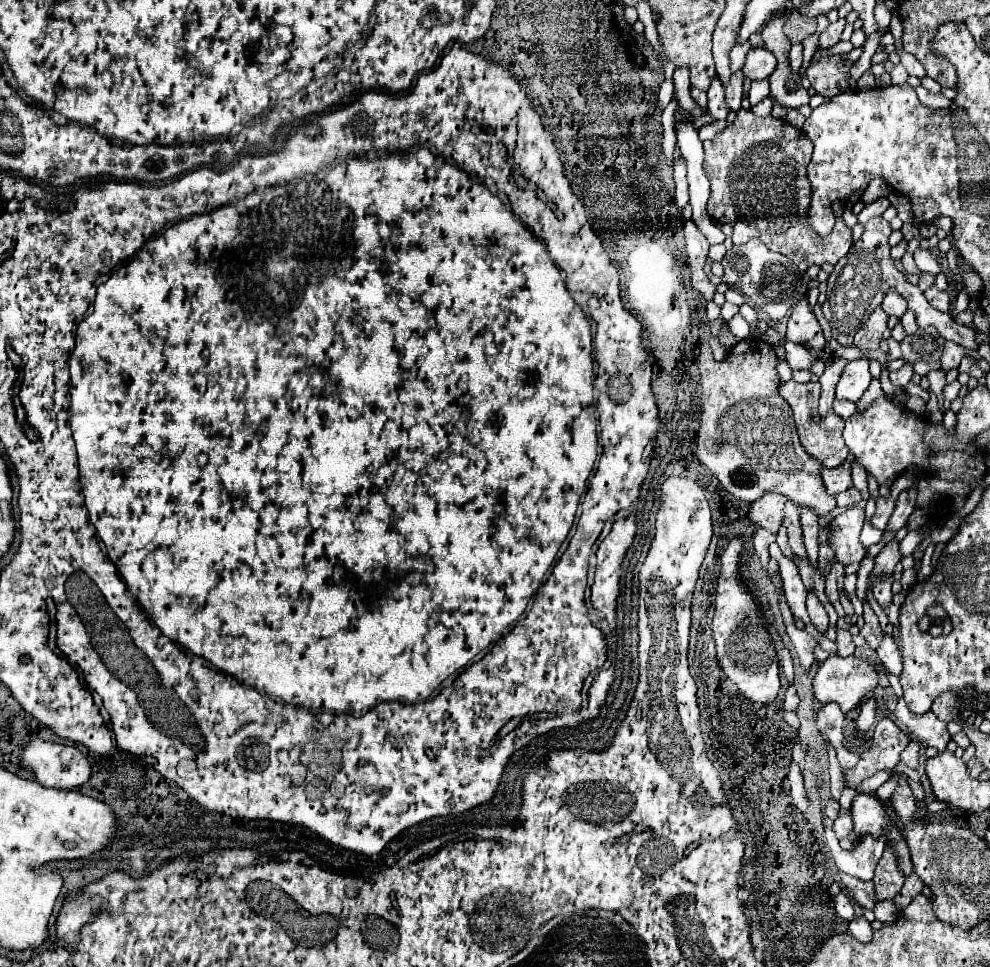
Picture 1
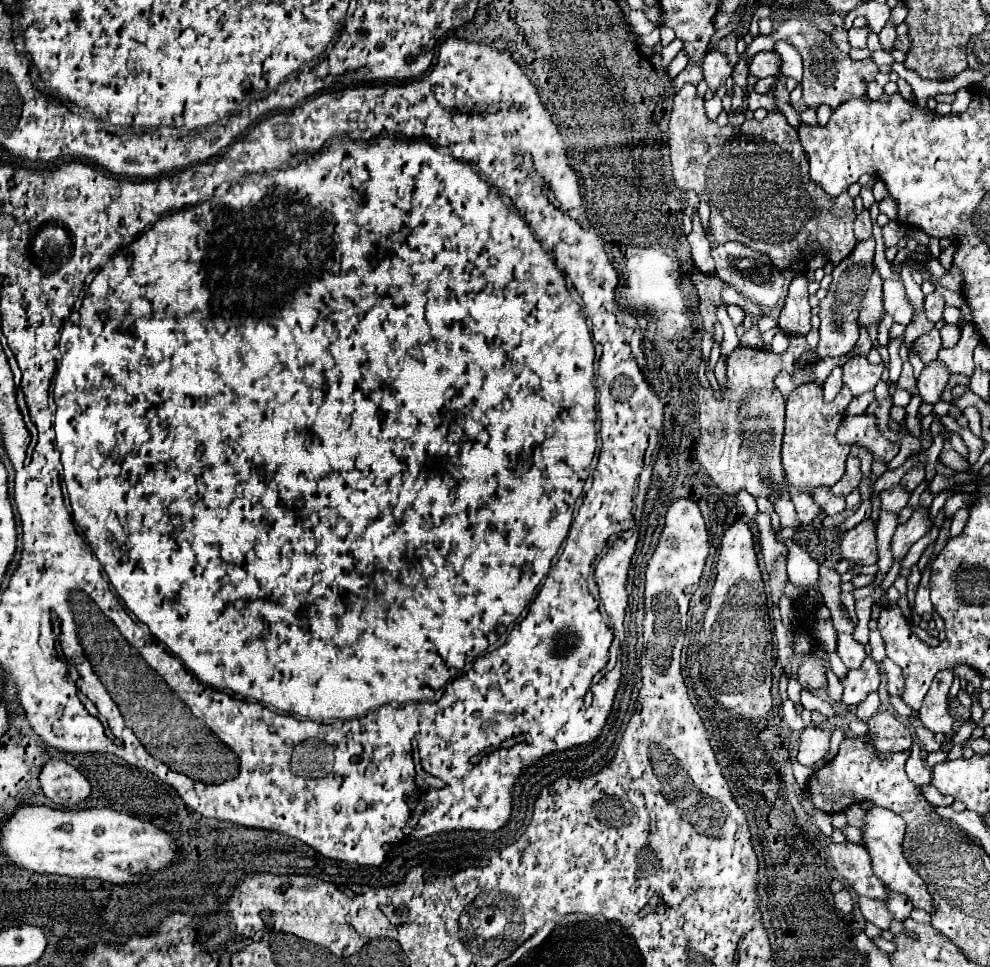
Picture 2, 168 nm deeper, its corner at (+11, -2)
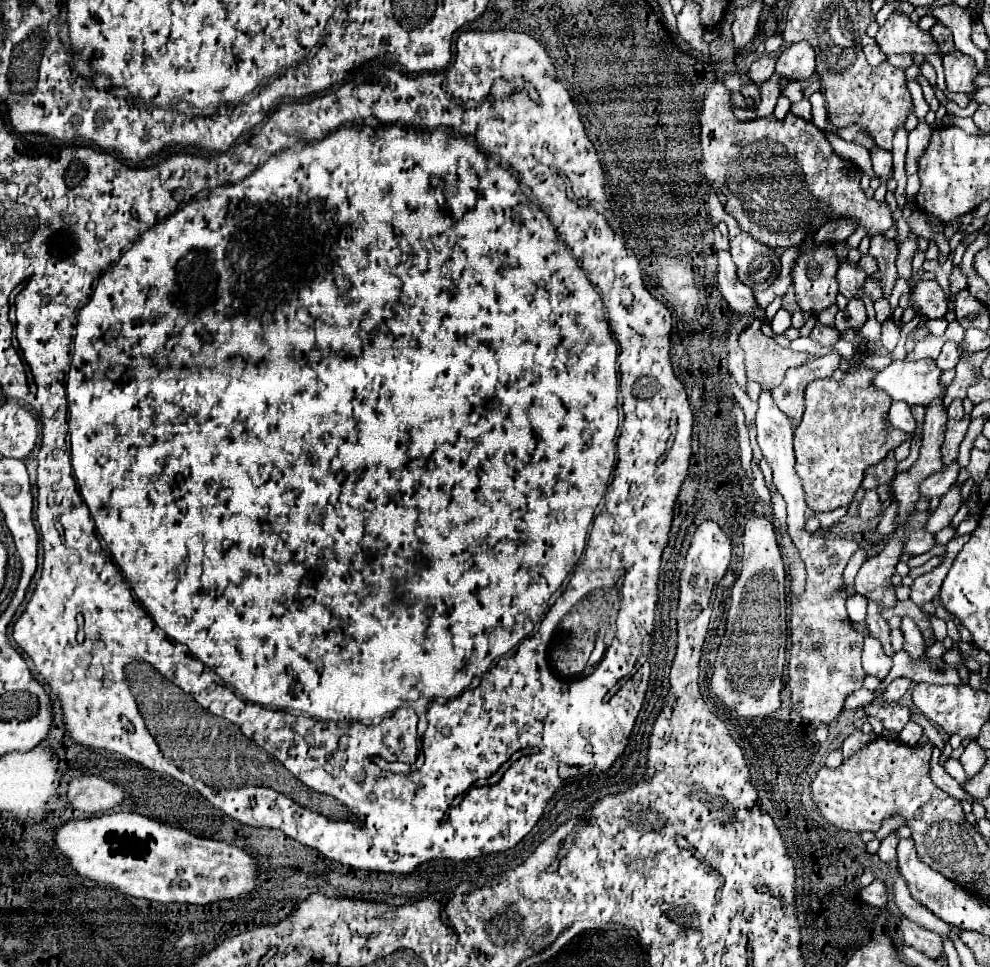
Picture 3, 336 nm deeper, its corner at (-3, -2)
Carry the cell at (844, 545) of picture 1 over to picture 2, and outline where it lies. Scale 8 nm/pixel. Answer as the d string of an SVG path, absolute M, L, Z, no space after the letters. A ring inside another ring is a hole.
M870 518L862 520L858 526L846 530L838 542L840 556L850 562L858 562L862 566L870 566L878 560L876 554L876 534L874 522Z

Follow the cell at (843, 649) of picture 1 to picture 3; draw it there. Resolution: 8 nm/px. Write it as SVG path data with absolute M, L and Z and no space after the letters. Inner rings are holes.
M868 636L864 642L862 666L870 676L876 676L880 680L884 680L892 668L892 658L884 654L882 644L878 640L874 640L872 636Z

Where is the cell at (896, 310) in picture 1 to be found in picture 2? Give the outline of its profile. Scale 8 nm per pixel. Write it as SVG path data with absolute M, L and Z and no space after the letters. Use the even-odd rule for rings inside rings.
M884 280L884 310L894 318L894 322L908 326L912 322L912 306L906 298L902 280Z

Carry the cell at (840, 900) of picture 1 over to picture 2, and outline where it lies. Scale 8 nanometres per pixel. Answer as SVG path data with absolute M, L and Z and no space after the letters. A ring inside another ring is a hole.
M840 890L838 894L834 894L834 906L842 912L842 914L848 914L852 912L852 906L854 906L854 900L850 896L848 890Z

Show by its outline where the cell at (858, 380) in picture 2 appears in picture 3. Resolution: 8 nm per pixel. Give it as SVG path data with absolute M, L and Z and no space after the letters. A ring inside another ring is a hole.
M894 360L876 374L874 386L908 406L928 406L944 396L946 386L940 384L940 376L942 370L936 366L936 360Z

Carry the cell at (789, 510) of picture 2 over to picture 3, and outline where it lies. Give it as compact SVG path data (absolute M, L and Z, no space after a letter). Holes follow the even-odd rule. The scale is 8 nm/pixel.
M840 506L836 512L832 510L832 512L826 512L826 514L816 514L816 518L820 518L822 526L834 526L834 524L840 522L840 518L842 518L846 512L848 512L848 508L846 508L846 506Z

